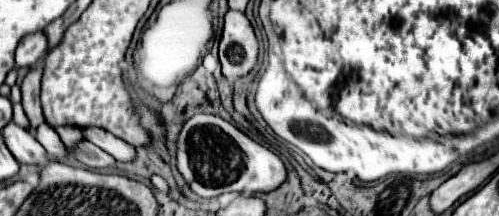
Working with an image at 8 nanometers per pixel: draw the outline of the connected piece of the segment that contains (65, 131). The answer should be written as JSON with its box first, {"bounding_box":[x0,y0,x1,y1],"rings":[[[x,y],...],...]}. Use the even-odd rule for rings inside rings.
{"bounding_box":[55,127,83,147],"rings":[[[55,127],[55,131],[59,133],[61,141],[63,141],[67,147],[73,147],[75,143],[79,143],[79,141],[83,139],[81,129],[77,129],[77,127]]]}

